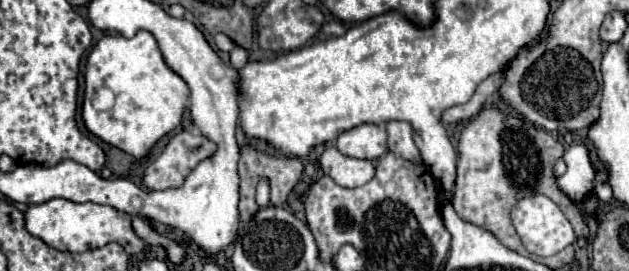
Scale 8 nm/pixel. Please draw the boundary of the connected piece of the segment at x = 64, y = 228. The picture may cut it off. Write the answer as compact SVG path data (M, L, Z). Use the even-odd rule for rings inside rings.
M54 198L44 204L34 204L26 210L26 228L32 236L42 238L48 246L62 252L86 252L90 248L106 246L108 242L118 242L128 254L140 254L148 244L136 236L132 230L132 216L112 206L84 202L76 204L70 200Z

